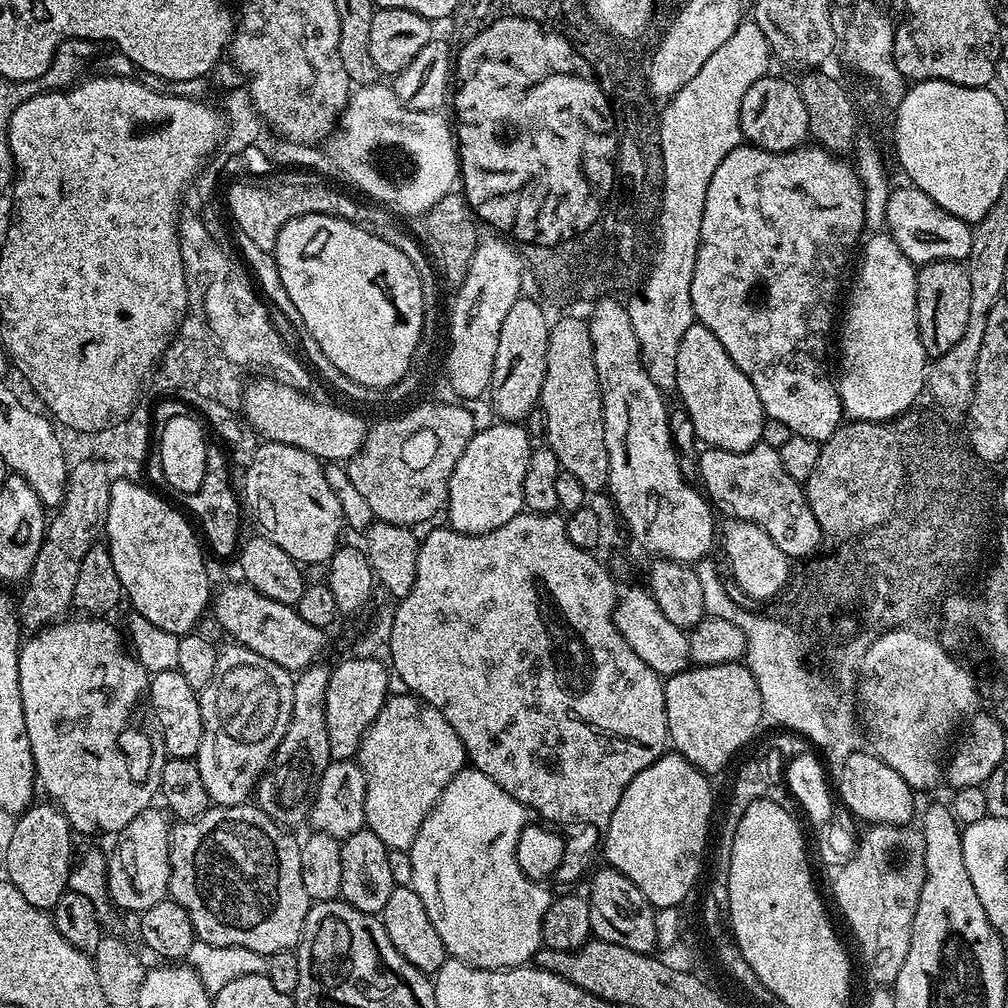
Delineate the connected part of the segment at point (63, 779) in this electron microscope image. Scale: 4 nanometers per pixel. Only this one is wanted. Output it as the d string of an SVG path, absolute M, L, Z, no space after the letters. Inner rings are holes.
M65 618L57 623L49 624L48 627L40 629L39 632L29 635L20 645L20 657L18 658L18 682L20 683L20 693L22 694L22 710L26 718L26 734L30 738L30 750L34 758L36 767L36 778L41 789L45 788L49 792L51 799L55 801L68 823L72 825L77 833L80 832L112 832L118 834L138 814L142 814L145 808L153 803L151 787L147 783L136 784L134 778L130 776L127 770L127 762L119 750L119 735L125 728L129 727L130 720L128 715L136 708L139 700L145 699L150 673L139 663L139 661L127 650L125 641L120 641L122 632L115 628L109 621L104 618L76 618L72 620Z

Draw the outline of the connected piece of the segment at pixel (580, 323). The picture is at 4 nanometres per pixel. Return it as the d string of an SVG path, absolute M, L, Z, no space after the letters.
M564 316L549 327L546 378L538 408L544 411L542 432L548 435L547 447L554 450L561 469L574 474L582 482L585 493L603 493L608 487L610 458L606 454L604 407L587 319Z

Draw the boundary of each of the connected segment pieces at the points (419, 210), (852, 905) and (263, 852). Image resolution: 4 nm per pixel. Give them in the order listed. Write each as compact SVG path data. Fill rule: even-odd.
M377 82L357 87L348 97L348 104L336 131L327 137L326 156L354 187L380 204L389 204L408 216L423 217L448 192L457 187L460 158L454 139L454 128L440 110L410 110L396 97L387 83Z
M874 824L867 829L869 832L865 836L859 837L856 845L856 851L843 861L844 867L841 867L836 874L840 877L840 888L830 888L830 892L840 892L840 901L835 903L838 912L848 919L848 924L852 927L852 932L856 935L856 940L860 943L860 952L864 955L864 964L868 967L868 976L876 986L895 985L898 978L898 970L902 970L902 962L906 962L906 954L910 950L910 938L912 937L912 923L914 914L918 906L918 898L922 894L922 882L926 882L926 842L921 834L919 827L909 826L907 824Z
M249 802L238 806L209 807L197 820L186 820L172 824L172 841L170 842L170 882L168 883L168 896L177 900L190 916L190 922L194 924L196 939L202 942L210 942L210 946L230 946L231 948L245 948L254 950L258 954L270 957L278 951L295 949L300 942L300 936L304 933L306 914L310 907L310 901L306 894L306 886L302 886L302 858L300 857L301 841L291 836L291 831L285 830L281 825L275 824L261 808L255 803Z

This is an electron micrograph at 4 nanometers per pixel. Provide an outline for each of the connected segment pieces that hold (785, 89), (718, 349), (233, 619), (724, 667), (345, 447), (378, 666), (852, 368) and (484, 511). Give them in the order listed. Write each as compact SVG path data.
M769 74L763 76L758 82L746 90L742 98L742 110L740 111L740 130L743 139L749 145L757 148L765 148L767 152L792 152L801 147L809 139L808 115L806 114L806 102L802 102L802 94L795 83L783 80L780 76Z
M693 322L690 330L678 342L678 374L675 395L680 396L688 411L688 420L701 440L701 445L745 452L762 441L762 426L766 419L764 407L754 390L754 382L734 366L734 358L726 354L726 346L710 334L708 327Z
M247 582L228 584L225 588L215 589L210 600L210 612L216 618L219 627L235 643L254 650L254 654L262 654L262 658L270 658L270 662L278 662L293 674L303 668L317 663L324 652L325 629L310 626L304 621L291 604L274 602L274 598L266 598L258 589Z
M744 662L692 666L683 672L675 672L664 680L664 701L671 747L705 774L722 771L735 758L736 751L751 742L752 735L760 728L760 720L765 719L758 682Z
M271 378L250 379L243 385L243 419L257 437L274 444L292 444L321 462L347 462L364 444L369 425L356 412L315 400L307 391L291 388Z
M353 655L350 660L344 660L341 662L337 668L333 667L328 673L328 685L326 686L326 734L330 738L330 754L332 755L333 760L350 760L353 759L360 751L360 743L362 738L366 734L366 730L374 722L374 718L378 718L378 710L382 710L384 701L388 699L390 695L390 689L388 689L388 676L390 680L390 672L386 667L385 662L374 661L370 658L362 658Z
M884 230L869 235L863 241L859 256L860 269L856 272L852 293L848 296L848 313L844 316L844 325L841 328L839 325L838 328L840 404L844 407L845 417L892 422L905 415L915 405L912 403L919 398L920 392L922 396L926 388L926 355L919 338L918 326L918 268L910 258L906 258L906 254L902 254L898 242L894 242L894 238Z
M520 422L495 423L489 428L481 427L466 442L466 450L462 450L462 458L458 458L454 474L450 474L447 523L467 536L498 530L498 526L506 526L510 518L525 511L524 483L534 447L533 441L528 441L529 429Z

